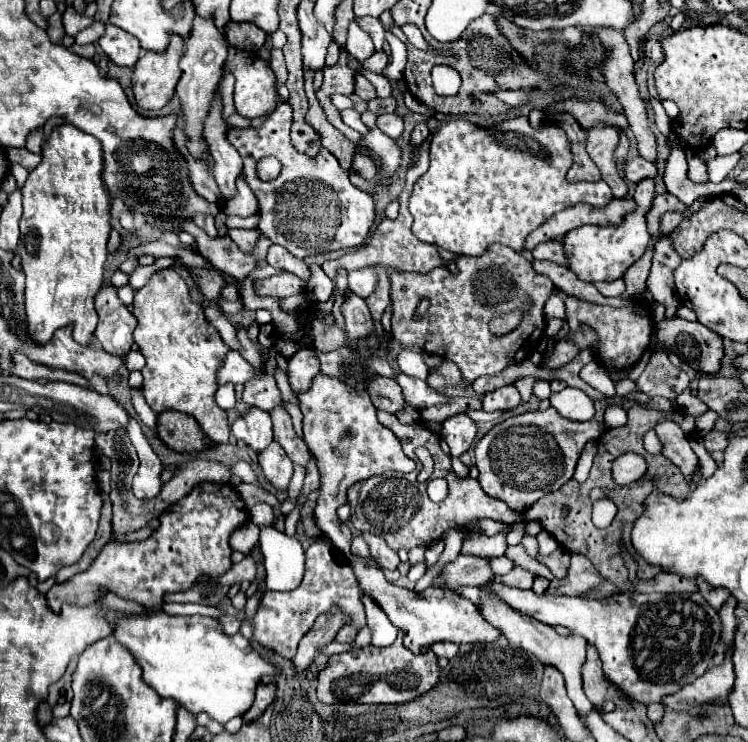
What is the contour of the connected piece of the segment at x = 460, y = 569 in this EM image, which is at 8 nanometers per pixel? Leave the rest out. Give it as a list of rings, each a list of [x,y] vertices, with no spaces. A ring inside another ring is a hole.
[[[459,554],[457,560],[449,562],[445,568],[443,568],[443,578],[447,578],[447,584],[453,588],[453,586],[463,586],[463,584],[469,584],[469,586],[475,586],[475,584],[481,584],[481,582],[487,582],[493,578],[491,574],[491,568],[487,566],[487,560],[485,558],[479,558],[479,556],[465,556],[465,554]]]

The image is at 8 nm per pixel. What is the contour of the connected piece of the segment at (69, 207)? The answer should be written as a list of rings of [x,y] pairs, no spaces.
[[[61,124],[61,126],[53,128],[51,136],[43,144],[43,148],[41,148],[41,162],[37,164],[35,170],[29,172],[29,176],[27,176],[27,180],[25,180],[25,184],[21,188],[21,196],[23,196],[23,218],[21,218],[21,238],[19,238],[17,254],[23,260],[23,272],[27,276],[27,284],[25,284],[27,324],[29,324],[29,330],[31,330],[31,338],[35,338],[41,344],[49,342],[51,336],[53,336],[53,332],[57,328],[67,326],[67,324],[75,324],[73,326],[73,338],[79,344],[85,346],[93,338],[93,332],[95,332],[95,326],[97,326],[97,312],[93,308],[93,296],[95,296],[95,290],[103,284],[103,264],[107,260],[107,240],[109,240],[109,234],[111,234],[111,202],[109,202],[109,196],[107,196],[107,190],[105,190],[105,184],[103,184],[101,172],[103,172],[103,150],[101,150],[97,138],[91,138],[89,134],[81,132],[73,124]]]

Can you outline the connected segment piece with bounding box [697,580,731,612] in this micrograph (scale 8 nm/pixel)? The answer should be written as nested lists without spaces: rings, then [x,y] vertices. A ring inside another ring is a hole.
[[[699,580],[697,586],[699,586],[699,592],[705,596],[705,600],[711,604],[711,608],[715,608],[717,612],[725,606],[725,602],[731,596],[731,594],[727,594],[727,590],[713,590],[713,586],[707,586],[707,582],[703,582],[703,580]]]

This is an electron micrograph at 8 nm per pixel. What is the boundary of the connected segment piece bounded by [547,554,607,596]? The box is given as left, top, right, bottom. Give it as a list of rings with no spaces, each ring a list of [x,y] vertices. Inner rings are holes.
[[[581,554],[570,555],[569,572],[565,578],[555,578],[547,592],[549,594],[567,594],[567,596],[579,596],[579,594],[587,594],[591,588],[595,588],[601,582],[607,582],[607,578],[603,578],[595,566]]]

